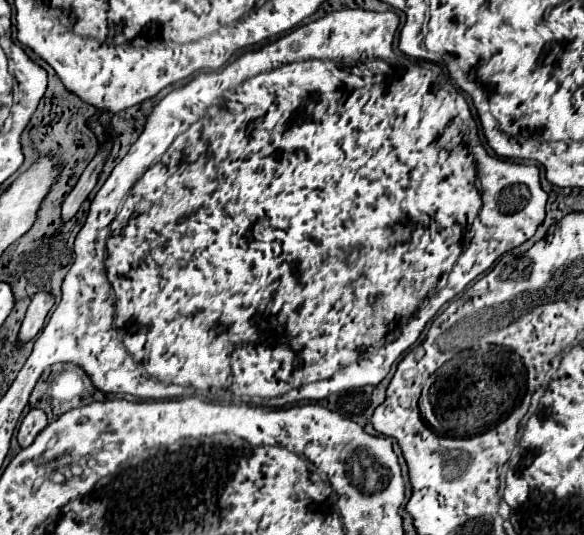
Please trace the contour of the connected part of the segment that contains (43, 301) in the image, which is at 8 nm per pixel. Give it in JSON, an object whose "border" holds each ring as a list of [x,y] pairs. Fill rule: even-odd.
{"border":[[[39,292],[33,296],[29,308],[27,308],[27,314],[23,318],[23,324],[21,324],[21,330],[19,330],[19,336],[17,336],[17,342],[19,346],[23,346],[25,342],[33,340],[43,324],[45,324],[45,316],[47,312],[53,308],[53,296],[47,294],[47,292]]]}

